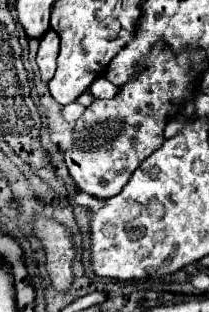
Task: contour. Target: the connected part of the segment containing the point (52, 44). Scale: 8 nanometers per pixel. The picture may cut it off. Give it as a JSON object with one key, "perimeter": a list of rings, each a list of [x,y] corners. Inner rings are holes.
{"perimeter":[[[47,31],[41,39],[39,53],[37,53],[37,65],[39,65],[39,71],[41,71],[41,79],[45,83],[49,83],[53,73],[55,73],[57,53],[59,53],[59,37],[57,37],[55,31]]]}

